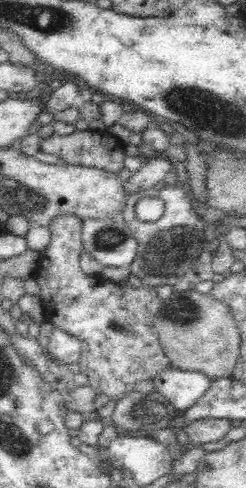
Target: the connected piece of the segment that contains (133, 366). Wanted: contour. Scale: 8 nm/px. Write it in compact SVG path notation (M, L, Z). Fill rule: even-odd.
M68 213L56 215L49 221L52 239L44 251L32 276L41 289L41 302L44 304L45 321L54 327L67 331L81 343L81 356L78 361L81 373L88 376L88 385L98 394L104 393L110 400L120 401L135 390L138 381L153 381L160 373L174 368L164 353L163 345L154 325L154 317L160 311L163 299L158 296L157 287L133 287L128 282L114 284L105 277L91 277L80 268L80 251L83 249L83 220Z

